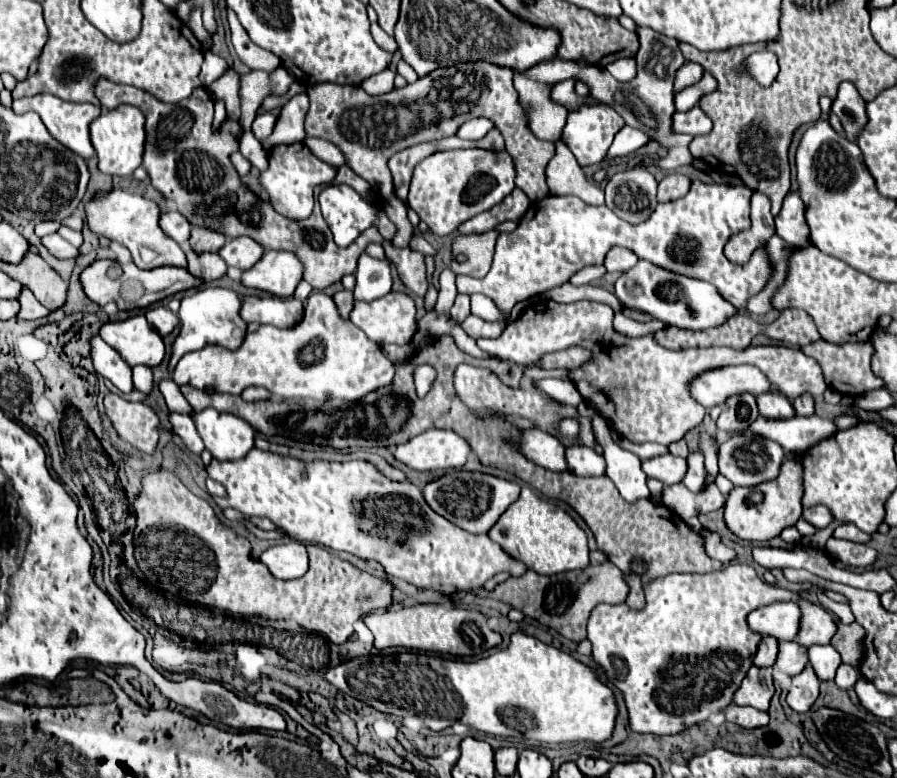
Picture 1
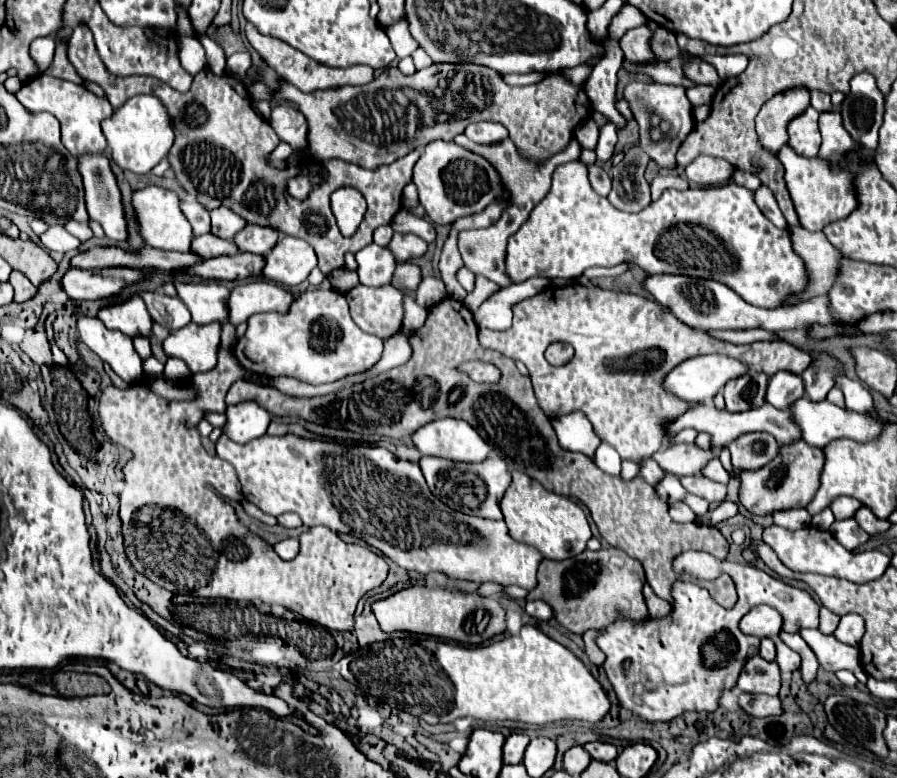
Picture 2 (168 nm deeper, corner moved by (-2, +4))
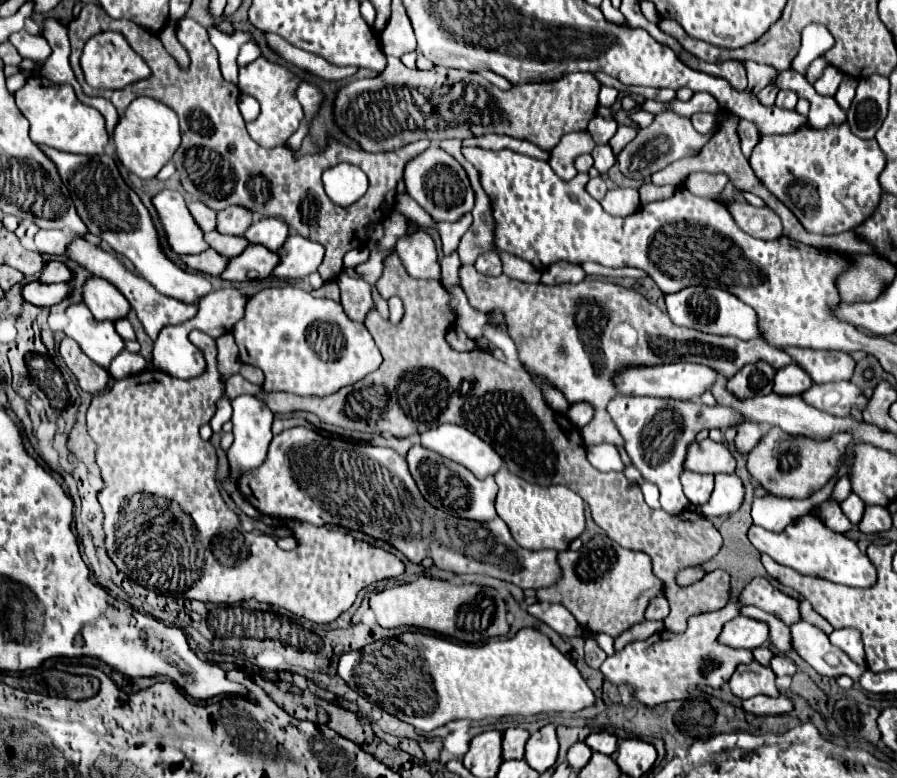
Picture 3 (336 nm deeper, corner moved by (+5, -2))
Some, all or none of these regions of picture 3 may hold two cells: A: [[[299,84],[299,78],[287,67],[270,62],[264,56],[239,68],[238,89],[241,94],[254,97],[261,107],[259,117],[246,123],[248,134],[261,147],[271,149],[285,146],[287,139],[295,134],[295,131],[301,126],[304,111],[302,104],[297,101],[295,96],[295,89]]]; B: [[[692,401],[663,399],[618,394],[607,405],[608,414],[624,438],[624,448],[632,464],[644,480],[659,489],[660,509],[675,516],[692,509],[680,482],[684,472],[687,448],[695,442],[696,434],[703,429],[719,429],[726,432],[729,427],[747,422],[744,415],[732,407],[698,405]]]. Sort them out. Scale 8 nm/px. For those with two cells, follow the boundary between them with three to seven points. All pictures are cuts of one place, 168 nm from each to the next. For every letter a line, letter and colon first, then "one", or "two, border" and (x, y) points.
A: one
B: one

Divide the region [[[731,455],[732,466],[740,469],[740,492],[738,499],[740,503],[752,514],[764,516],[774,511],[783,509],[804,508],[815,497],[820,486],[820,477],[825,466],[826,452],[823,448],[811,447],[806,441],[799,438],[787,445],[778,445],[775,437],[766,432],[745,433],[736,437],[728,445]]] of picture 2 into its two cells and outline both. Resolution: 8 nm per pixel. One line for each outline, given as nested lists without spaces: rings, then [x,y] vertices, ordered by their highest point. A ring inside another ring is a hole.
[[[766,432],[745,433],[728,445],[732,466],[736,469],[757,470],[774,460],[779,452],[775,437]]]
[[[801,438],[787,445],[780,445],[776,457],[767,465],[740,473],[741,487],[738,499],[750,513],[757,516],[783,509],[804,508],[819,490],[825,461],[826,452],[823,452],[823,448],[811,447]]]

